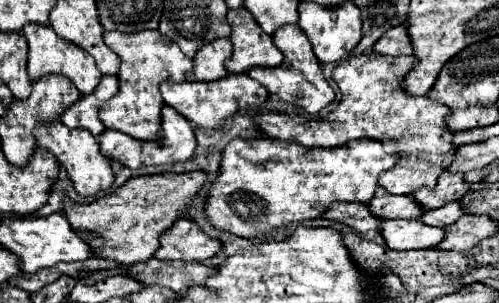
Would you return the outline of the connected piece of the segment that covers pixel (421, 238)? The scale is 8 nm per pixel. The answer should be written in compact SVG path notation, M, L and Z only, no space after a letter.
M381 220L381 236L391 250L417 250L435 248L445 232L421 220Z

